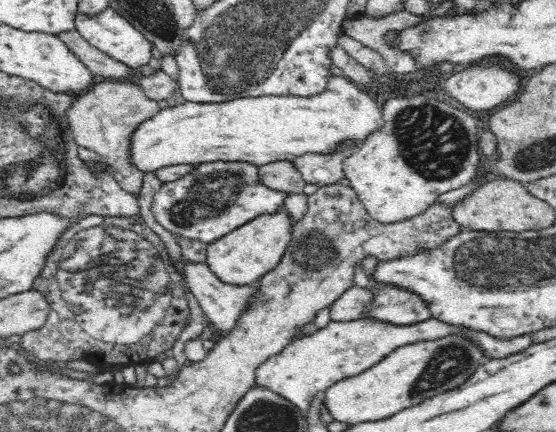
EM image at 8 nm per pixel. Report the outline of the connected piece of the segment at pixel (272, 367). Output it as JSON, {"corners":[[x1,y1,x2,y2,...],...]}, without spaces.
{"corners":[[434,318,417,323,417,325,409,325,409,327,380,323,379,321,364,321,364,319,347,323,333,321,321,331,314,330,300,337,295,337,287,347,283,348,283,351,268,357,267,361,258,365,255,370,253,388,271,390,306,413,315,395,322,394,328,387,335,385,341,379,359,375,362,371,373,367,397,348,447,336,463,336,469,342,479,346,479,350,483,352,483,361,503,359,524,352,535,344,532,334,529,333,517,335,511,339,503,339,485,331,453,326]]}

